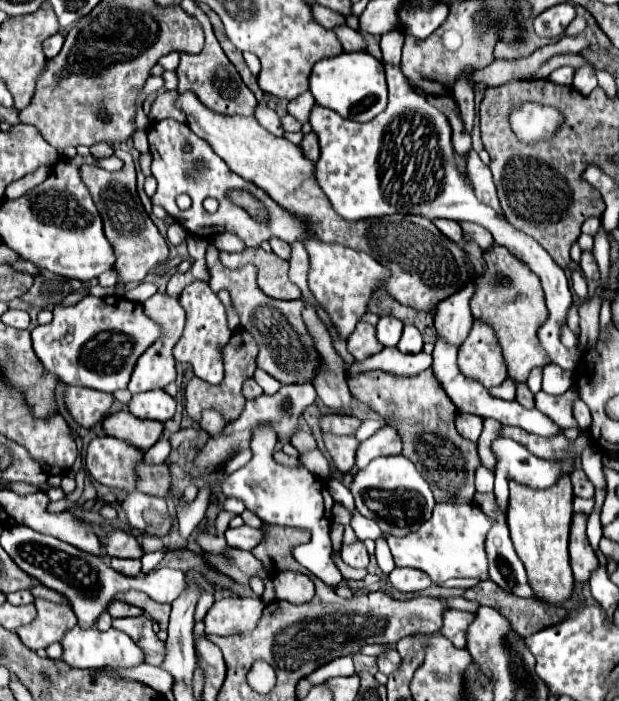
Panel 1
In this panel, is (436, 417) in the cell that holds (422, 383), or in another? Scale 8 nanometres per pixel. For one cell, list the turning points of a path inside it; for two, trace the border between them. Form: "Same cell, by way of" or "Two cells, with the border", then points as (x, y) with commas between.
Same cell, by way of (424, 400)

